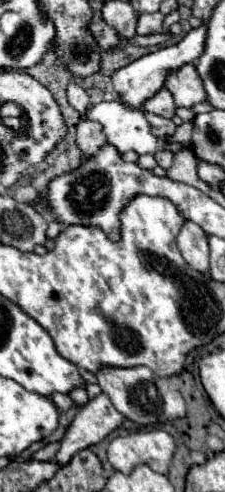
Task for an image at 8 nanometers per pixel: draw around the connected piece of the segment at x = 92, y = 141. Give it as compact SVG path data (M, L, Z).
M85 119L85 121L81 121L77 125L75 143L83 151L83 155L89 157L89 155L95 155L105 145L105 133L103 133L101 125L97 125L95 121Z

